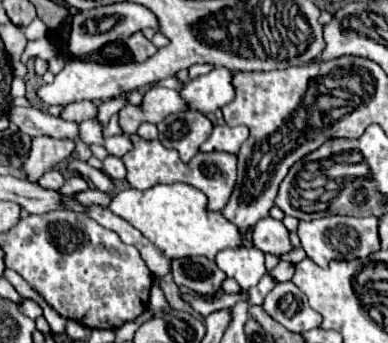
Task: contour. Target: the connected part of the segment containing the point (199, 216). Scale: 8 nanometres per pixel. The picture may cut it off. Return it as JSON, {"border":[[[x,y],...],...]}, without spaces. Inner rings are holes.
{"border":[[[158,183],[144,191],[124,189],[112,197],[108,209],[136,227],[170,261],[194,255],[214,259],[218,251],[242,245],[238,227],[226,221],[222,213],[210,213],[206,209],[206,195],[186,183]]]}

